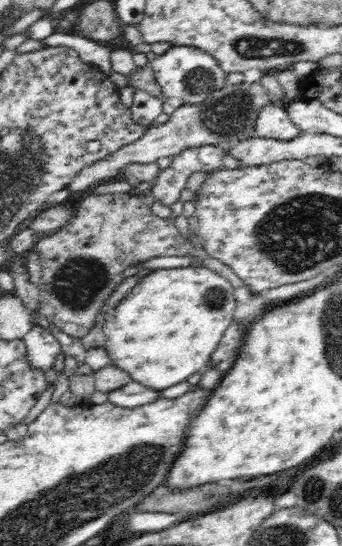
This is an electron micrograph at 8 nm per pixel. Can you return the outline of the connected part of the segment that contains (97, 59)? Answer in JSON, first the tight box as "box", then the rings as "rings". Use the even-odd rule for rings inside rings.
{"box":[40,32,113,75],"rings":[[[57,32],[40,39],[40,43],[42,43],[43,48],[64,47],[74,49],[84,63],[97,67],[107,75],[112,72],[109,55],[113,50],[111,50],[110,45],[98,43],[86,37]]]}

